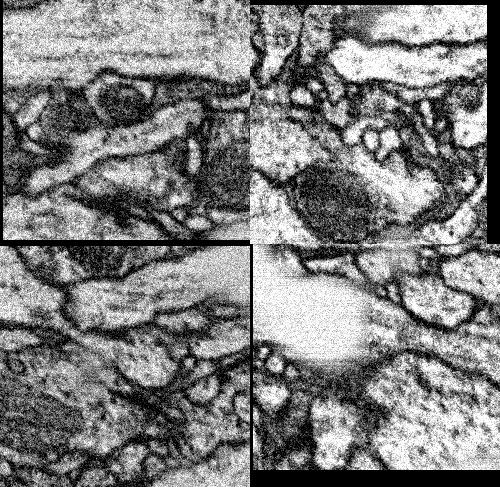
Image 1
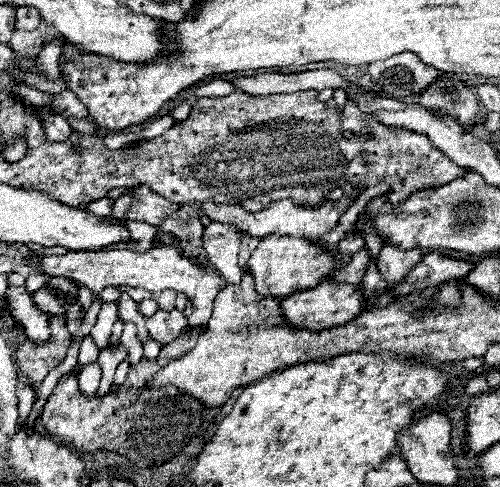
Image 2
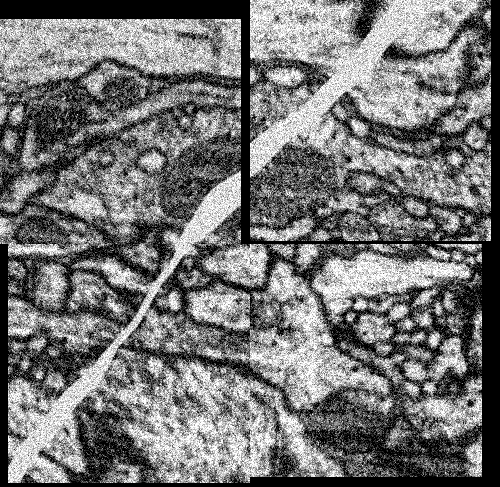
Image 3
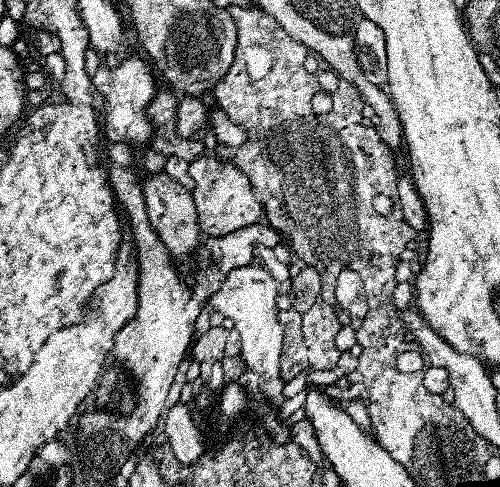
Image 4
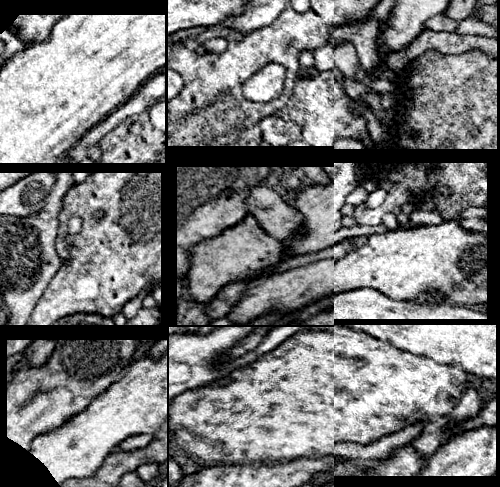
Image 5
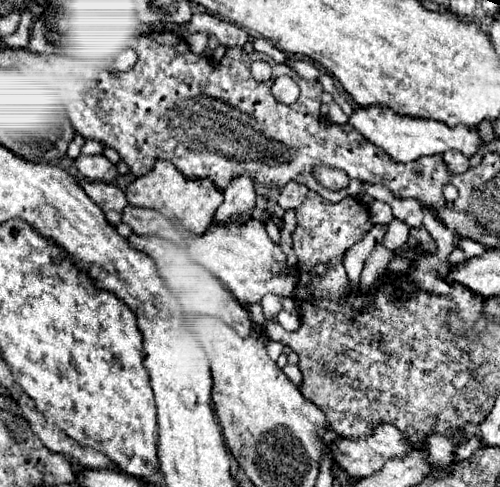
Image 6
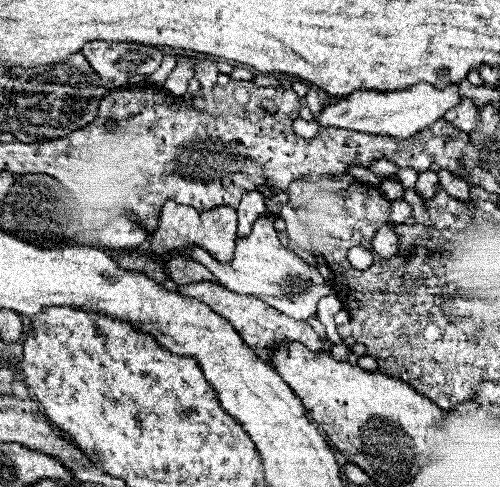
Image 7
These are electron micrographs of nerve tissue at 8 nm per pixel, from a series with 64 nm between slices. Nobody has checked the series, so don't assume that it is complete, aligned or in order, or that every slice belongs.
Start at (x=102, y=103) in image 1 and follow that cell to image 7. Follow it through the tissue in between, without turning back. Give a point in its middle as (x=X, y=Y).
(x=117, y=61)

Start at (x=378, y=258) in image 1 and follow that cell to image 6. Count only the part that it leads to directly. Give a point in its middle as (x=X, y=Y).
(x=97, y=168)

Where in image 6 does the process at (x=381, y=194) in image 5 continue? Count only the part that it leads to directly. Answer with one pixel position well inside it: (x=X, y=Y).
(x=288, y=320)

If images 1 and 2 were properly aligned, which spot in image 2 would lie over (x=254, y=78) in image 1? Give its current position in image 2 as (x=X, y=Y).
(x=249, y=297)

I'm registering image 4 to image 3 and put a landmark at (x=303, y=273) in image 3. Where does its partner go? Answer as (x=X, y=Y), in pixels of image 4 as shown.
(x=240, y=262)

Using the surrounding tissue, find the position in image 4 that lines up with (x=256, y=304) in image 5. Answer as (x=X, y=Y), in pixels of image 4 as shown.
(x=169, y=203)

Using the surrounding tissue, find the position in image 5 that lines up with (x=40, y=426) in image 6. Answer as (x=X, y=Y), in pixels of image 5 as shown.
(x=367, y=449)

